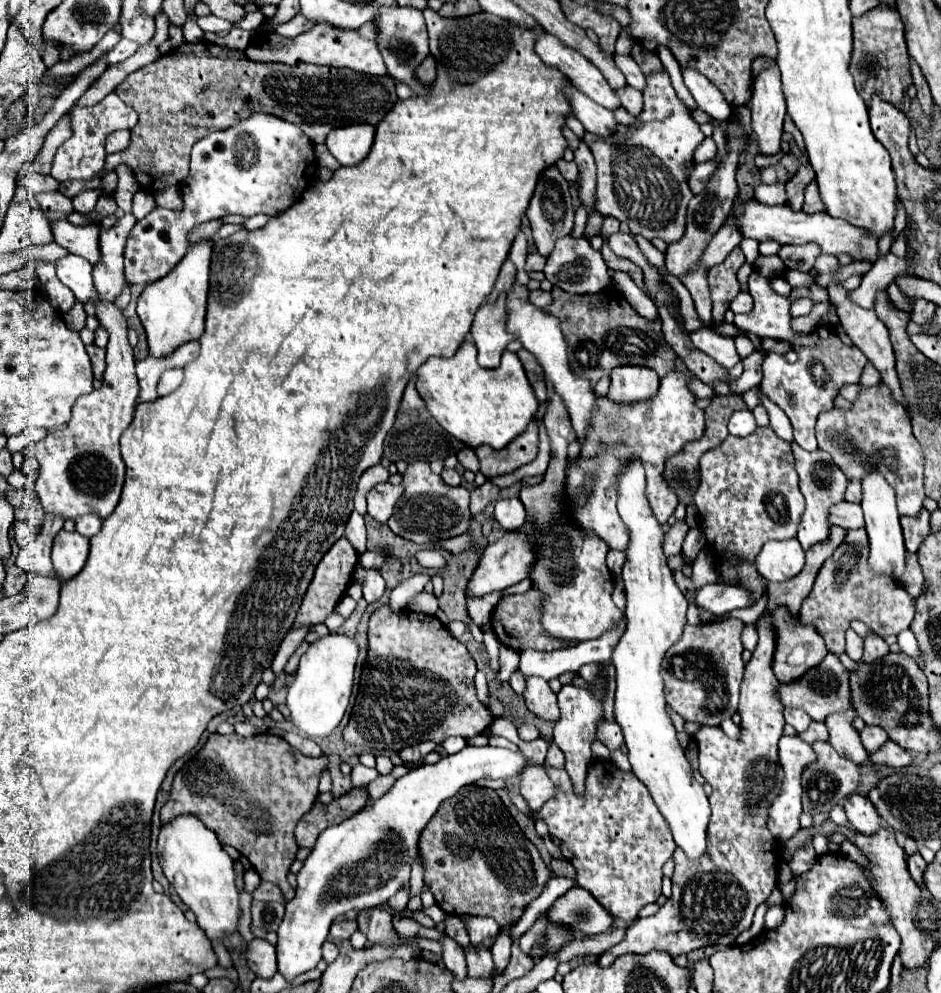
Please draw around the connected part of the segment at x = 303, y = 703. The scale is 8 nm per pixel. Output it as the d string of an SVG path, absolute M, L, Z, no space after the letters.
M329 633L327 637L321 637L309 645L307 653L301 657L297 675L287 693L291 723L299 731L303 731L309 737L323 737L335 731L349 703L357 655L359 655L357 641L353 637L339 633Z

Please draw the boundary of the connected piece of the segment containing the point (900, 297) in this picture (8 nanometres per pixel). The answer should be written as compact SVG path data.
M892 282L889 285L889 287L887 288L887 292L890 300L898 309L907 313L910 313L912 311L911 302L907 299L905 295L901 293L895 282Z

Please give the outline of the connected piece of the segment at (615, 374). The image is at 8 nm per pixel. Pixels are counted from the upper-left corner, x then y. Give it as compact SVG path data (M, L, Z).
M619 365L611 371L611 387L607 397L619 403L643 401L653 397L659 389L659 377L655 371L641 365Z

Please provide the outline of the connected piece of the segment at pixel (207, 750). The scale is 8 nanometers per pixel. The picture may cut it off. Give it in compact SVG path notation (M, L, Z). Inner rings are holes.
M211 733L205 747L183 767L173 779L171 797L161 809L161 821L167 823L179 813L191 813L199 817L209 829L213 829L223 845L235 847L241 855L249 859L253 869L263 881L271 881L277 885L285 897L291 901L295 889L287 883L289 865L295 861L297 843L293 837L297 821L315 805L317 799L317 785L321 771L327 769L327 759L311 759L305 757L301 751L293 749L283 737L259 733L255 737L239 737L233 735L219 735Z

